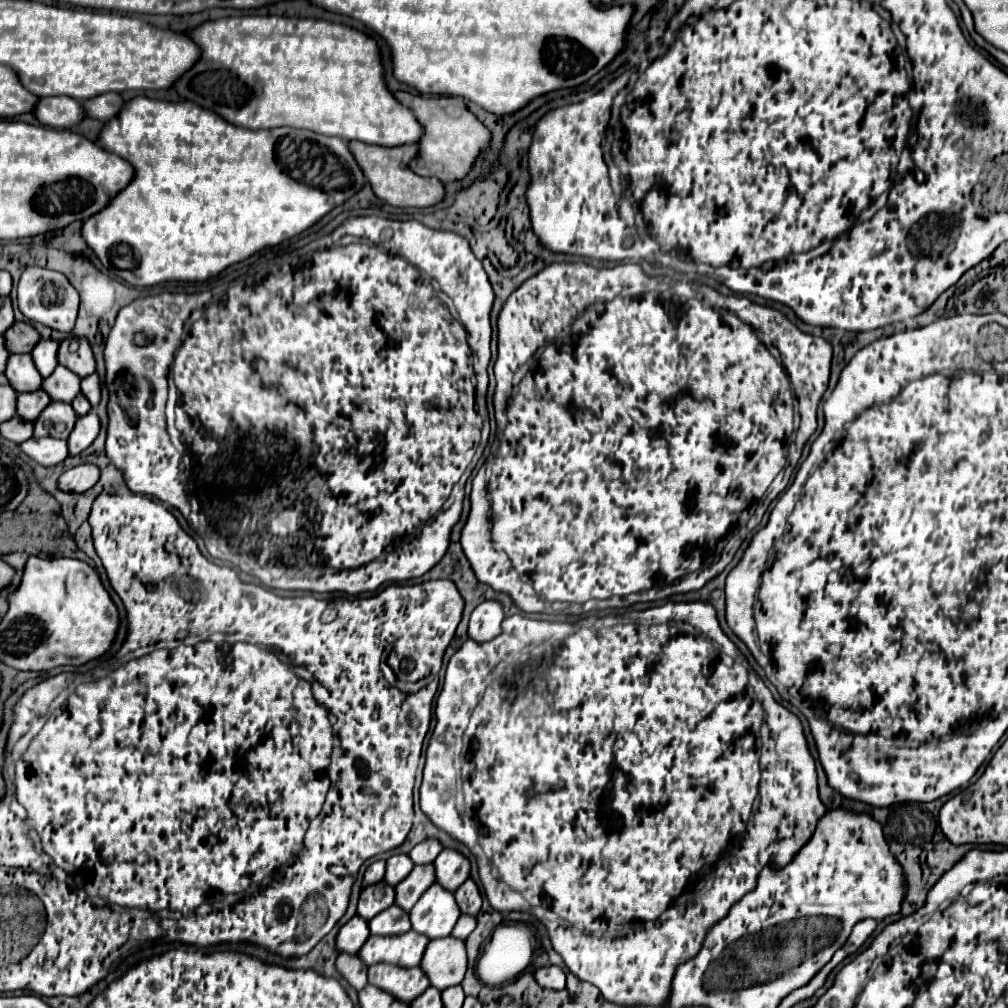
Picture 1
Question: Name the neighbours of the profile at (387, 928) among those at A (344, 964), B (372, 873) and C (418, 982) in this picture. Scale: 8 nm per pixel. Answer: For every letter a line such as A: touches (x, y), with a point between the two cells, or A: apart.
A: apart
B: apart
C: apart

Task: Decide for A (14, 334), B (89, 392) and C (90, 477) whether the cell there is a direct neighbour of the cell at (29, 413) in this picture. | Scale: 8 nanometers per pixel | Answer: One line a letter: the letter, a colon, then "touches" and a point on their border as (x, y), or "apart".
A: apart
B: apart
C: apart

